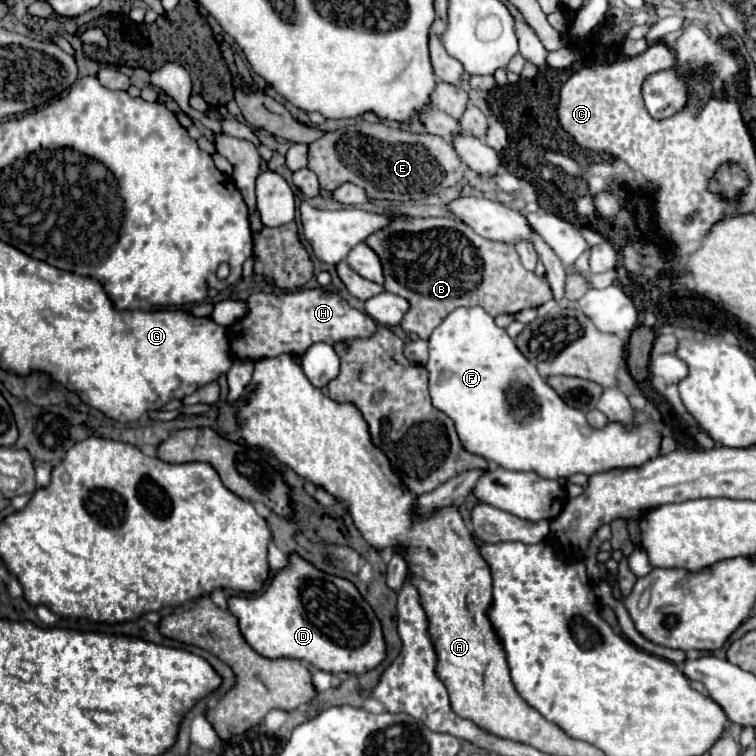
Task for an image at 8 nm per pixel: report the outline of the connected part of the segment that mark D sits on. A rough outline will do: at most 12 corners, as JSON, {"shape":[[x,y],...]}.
{"shape":[[299,555],[229,611],[263,657],[365,673],[381,623]]}

